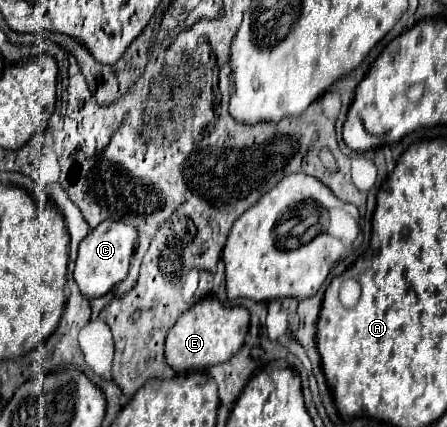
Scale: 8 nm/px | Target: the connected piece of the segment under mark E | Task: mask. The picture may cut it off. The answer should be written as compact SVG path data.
M203 298L189 310L185 310L169 330L165 342L165 358L169 366L173 366L173 370L177 372L221 364L243 346L247 328L249 328L247 308L241 306L227 308L217 298Z

